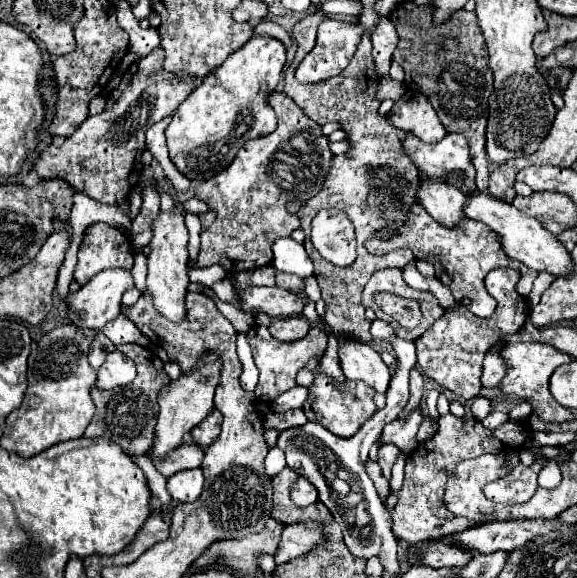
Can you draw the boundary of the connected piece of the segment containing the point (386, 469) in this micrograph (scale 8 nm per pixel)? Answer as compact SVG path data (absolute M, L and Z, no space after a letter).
M385 444L378 449L378 465L382 467L382 475L388 479L396 457L398 457L398 448L393 444Z

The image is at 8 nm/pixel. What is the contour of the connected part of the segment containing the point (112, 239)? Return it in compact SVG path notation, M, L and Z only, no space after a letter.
M94 223L84 235L74 269L74 279L80 285L104 269L132 269L134 255L130 251L130 239L124 233L106 223Z

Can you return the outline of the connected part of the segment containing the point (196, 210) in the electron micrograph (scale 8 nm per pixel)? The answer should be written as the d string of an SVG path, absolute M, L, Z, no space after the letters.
M192 197L192 199L188 199L188 201L184 203L184 209L186 209L188 213L202 215L202 213L206 213L206 211L208 211L208 205L206 205L204 201L198 201L196 197Z

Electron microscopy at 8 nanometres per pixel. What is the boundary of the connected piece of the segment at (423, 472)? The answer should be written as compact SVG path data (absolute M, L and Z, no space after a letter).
M452 413L438 419L438 431L432 439L418 443L418 447L412 451L412 457L406 459L404 469L404 483L398 491L398 501L394 511L390 511L392 519L392 533L406 541L406 543L418 543L418 541L432 541L438 537L446 537L452 533L460 533L470 523L466 519L456 519L446 507L444 507L444 485L446 479L454 473L456 465L470 457L480 457L484 453L498 453L498 439L492 437L492 431L482 427L478 419L460 419Z

